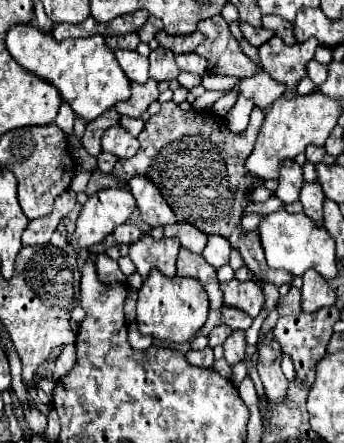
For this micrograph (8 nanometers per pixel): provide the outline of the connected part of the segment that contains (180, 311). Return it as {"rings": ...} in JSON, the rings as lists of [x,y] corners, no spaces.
{"rings":[[[151,269],[149,277],[143,281],[141,289],[137,291],[137,325],[139,325],[139,331],[143,335],[153,335],[155,339],[173,341],[173,343],[189,341],[205,325],[207,313],[209,313],[207,293],[205,293],[201,281],[195,277],[179,277],[179,275],[167,277],[159,269]]]}

